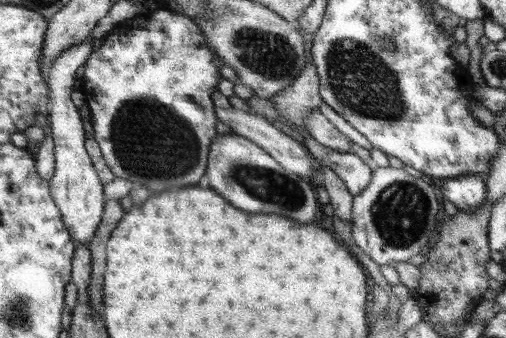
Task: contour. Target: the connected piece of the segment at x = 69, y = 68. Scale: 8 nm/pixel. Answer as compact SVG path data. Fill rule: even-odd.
M88 35L88 38L64 51L60 58L52 61L52 66L46 68L48 84L51 85L50 109L48 112L51 137L54 140L54 162L55 169L52 179L48 181L50 196L60 210L64 225L70 236L76 239L77 243L87 245L94 238L99 224L103 220L102 208L104 208L104 190L102 182L98 180L98 174L90 162L84 142L86 142L86 132L84 132L84 122L78 114L78 107L72 101L72 93L75 92L74 82L76 82L76 72L91 56L96 38Z

